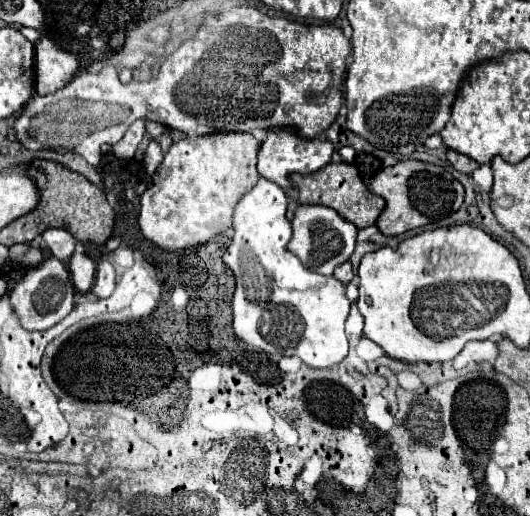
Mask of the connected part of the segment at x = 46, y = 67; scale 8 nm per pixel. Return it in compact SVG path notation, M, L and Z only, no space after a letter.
M43 37L35 45L35 91L37 95L47 95L57 89L63 89L69 79L73 79L81 71L79 57L75 53L67 53L59 49L51 39Z

